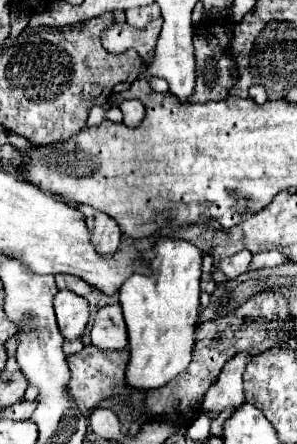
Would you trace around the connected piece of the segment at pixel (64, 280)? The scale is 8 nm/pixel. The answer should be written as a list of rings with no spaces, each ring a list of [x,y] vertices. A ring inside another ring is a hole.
[[[55,275],[55,283],[57,283],[57,289],[69,289],[69,291],[75,291],[77,295],[87,295],[93,291],[91,285],[87,285],[83,279],[75,277],[75,275]]]

